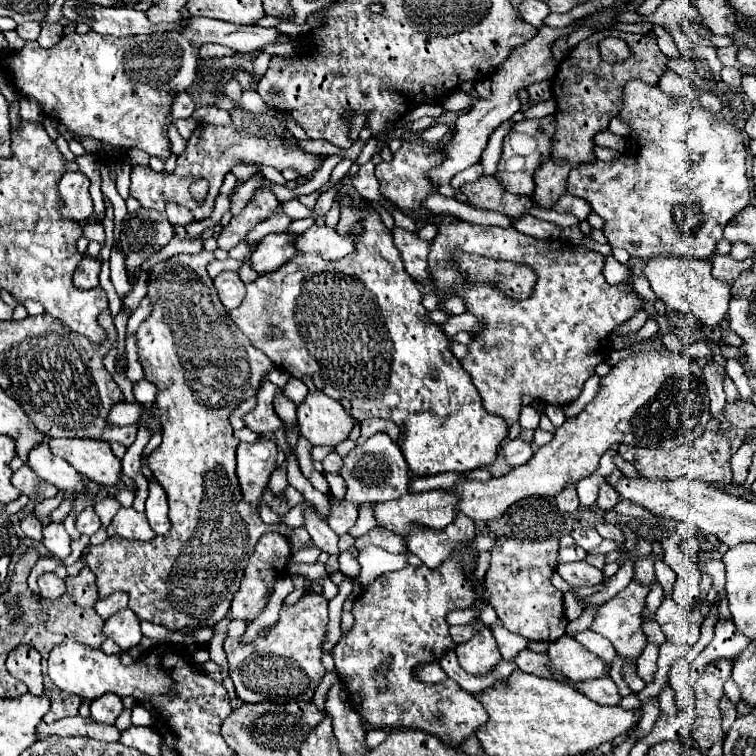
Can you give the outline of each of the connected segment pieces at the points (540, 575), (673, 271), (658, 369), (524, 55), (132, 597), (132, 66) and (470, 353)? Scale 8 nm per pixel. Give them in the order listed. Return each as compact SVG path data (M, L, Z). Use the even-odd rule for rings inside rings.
M497 538L495 548L491 550L491 566L485 574L485 596L495 608L503 626L527 640L555 642L565 636L567 618L563 610L563 596L557 588L551 586L549 578L557 566L557 538L545 542L521 542L511 538Z
M655 256L653 260L647 260L643 276L649 280L655 296L665 302L667 310L681 310L693 314L703 326L713 328L719 326L719 322L727 314L727 306L731 300L731 286L711 276L709 260L683 258L683 256Z
M665 320L669 328L665 332L659 328L651 338L655 344L661 344L661 350L635 350L629 358L615 364L611 372L601 378L599 392L587 408L575 418L567 418L565 424L555 430L553 440L541 446L527 464L513 468L503 478L491 478L489 482L461 478L447 490L429 490L403 496L401 500L375 504L373 516L377 526L405 538L413 524L443 530L457 514L465 514L473 522L495 520L523 498L557 496L567 484L591 476L609 448L633 444L641 448L671 450L699 438L711 418L709 394L701 370L697 366L693 368L693 358L679 350L667 350L663 344L665 334L679 328L675 320Z
M541 26L539 34L535 38L531 38L529 42L521 44L521 48L517 48L517 52L513 52L511 60L505 60L505 64L501 68L497 68L497 72L493 74L493 84L491 84L491 98L487 100L475 100L473 108L465 114L461 114L455 122L455 132L451 134L451 138L447 140L443 152L445 152L445 160L441 164L437 164L435 168L431 168L427 172L427 178L431 180L431 184L435 186L435 192L443 194L443 196L451 196L453 188L451 188L451 178L473 166L475 162L481 160L481 152L485 150L489 136L493 134L493 130L509 120L515 112L519 112L521 102L517 98L517 90L529 86L531 82L541 82L541 80L549 80L555 74L555 64L557 60L551 54L551 44L559 38L559 36L569 36L577 26L567 26L563 30L557 28L549 28L549 26Z
M213 252L177 254L155 264L149 274L147 290L147 296L153 302L153 312L137 330L139 362L147 380L157 386L155 406L161 410L163 422L163 442L147 458L147 466L167 492L173 536L155 536L149 542L111 536L103 544L91 546L85 558L87 566L97 574L99 596L125 590L129 592L129 608L141 620L163 624L171 630L183 630L185 626L217 626L231 608L243 568L257 540L265 532L277 532L277 524L263 524L259 512L241 500L241 490L237 488L235 478L235 448L239 440L233 438L233 428L229 424L233 408L255 396L263 376L269 374L275 364L249 342L225 312L217 290L213 288L213 280L207 274L207 264L213 258Z
M187 18L183 30L157 32L149 36L131 36L131 38L109 38L101 36L93 30L87 34L69 34L63 36L55 46L41 48L37 42L27 42L21 50L21 74L19 74L19 90L23 96L35 98L45 114L57 118L73 136L95 138L111 148L139 148L149 156L157 156L161 160L169 158L169 136L167 128L171 120L167 118L171 112L173 98L187 90L197 78L199 48L203 44L223 44L233 48L235 52L255 52L269 44L273 44L281 34L275 28L261 26L239 26L221 20L209 18Z
M471 222L439 224L439 232L433 240L427 258L429 258L429 274L433 278L433 284L437 284L437 288L441 290L455 290L455 294L465 300L467 312L471 312L481 322L481 332L473 334L473 342L467 344L467 356L461 360L461 366L473 378L473 384L477 386L483 398L485 410L495 416L501 416L507 424L513 424L519 418L523 394L529 394L531 398L539 398L555 406L563 406L577 400L585 380L595 374L595 366L603 362L607 356L609 342L605 338L609 338L609 334L621 322L633 318L643 308L643 300L635 290L631 290L629 284L625 282L613 286L607 284L601 272L605 256L591 252L585 246L575 246L563 240L553 240L553 242L537 240L517 232L513 226L501 228L501 226L481 226ZM457 248L467 254L527 264L537 274L533 294L525 300L511 300L491 284L469 282L465 274L459 272L455 258L451 254Z

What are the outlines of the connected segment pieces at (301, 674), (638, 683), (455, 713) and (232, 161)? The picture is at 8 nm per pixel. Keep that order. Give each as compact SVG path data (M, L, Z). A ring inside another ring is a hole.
M305 592L295 604L281 608L279 620L265 636L255 636L249 644L241 642L241 638L227 638L223 648L237 696L243 702L311 702L315 688L325 676L325 668L321 666L321 644L327 622L325 596Z
M631 580L625 590L621 590L615 598L611 598L609 602L605 602L603 606L597 608L595 620L589 626L589 630L593 630L593 632L597 632L597 634L601 634L601 636L605 636L605 638L611 640L615 652L623 658L621 676L623 676L623 680L627 682L632 692L636 694L646 686L644 681L636 673L635 660L641 656L641 652L643 652L643 648L647 644L647 638L645 638L645 634L641 630L641 624L643 624L643 610L647 606L645 600L647 600L649 590L651 588L647 584L643 584L639 580Z
M457 558L449 560L449 564L443 564L437 572L425 568L425 566L405 566L399 572L387 572L381 574L367 590L365 594L355 598L353 604L353 616L355 624L349 632L343 634L339 644L333 648L331 656L335 660L335 670L345 682L345 690L349 694L351 706L355 712L361 714L363 722L375 726L375 728L417 728L425 730L429 734L435 734L441 738L443 744L449 744L453 748L459 748L473 732L481 726L481 722L487 720L485 708L477 702L473 694L463 690L461 686L453 686L453 682L441 682L441 684L423 684L413 678L413 668L417 664L435 662L445 656L447 650L455 648L455 642L449 636L449 626L445 622L447 612L455 608L471 608L473 606L473 590L469 584L465 584L465 578L461 576L461 570L457 568Z
M231 110L233 124L231 126L211 126L211 124L199 124L193 132L193 136L187 142L187 150L177 158L177 168L173 174L165 176L163 172L153 172L149 166L137 166L131 172L131 196L139 200L139 204L147 210L165 210L165 202L177 202L187 206L197 220L205 220L211 216L215 206L215 196L219 194L219 188L223 184L225 174L239 162L253 162L253 164L265 164L273 166L277 170L293 168L301 176L311 176L323 162L321 156L313 156L303 152L297 146L297 140L279 126L279 120L271 114L253 116L243 110ZM197 178L207 178L211 182L211 190L205 198L203 206L197 206L197 202L189 194L189 186Z

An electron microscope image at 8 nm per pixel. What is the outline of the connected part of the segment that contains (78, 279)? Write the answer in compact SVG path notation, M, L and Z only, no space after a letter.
M85 254L73 274L73 284L81 290L97 288L99 286L99 272L101 272L101 260Z

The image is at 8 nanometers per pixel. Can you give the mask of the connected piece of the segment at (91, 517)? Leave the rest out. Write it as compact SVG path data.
M85 508L83 512L77 514L75 518L75 526L81 534L87 534L87 536L93 536L99 528L101 528L101 522L97 518L97 514L93 512L93 508Z

